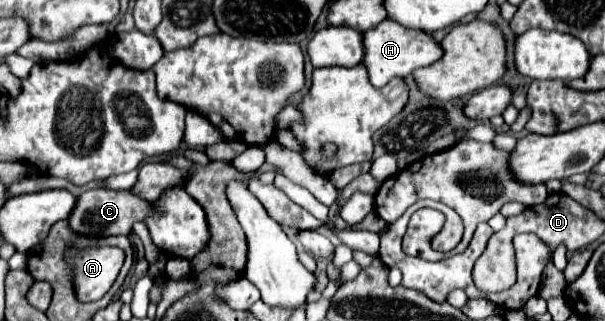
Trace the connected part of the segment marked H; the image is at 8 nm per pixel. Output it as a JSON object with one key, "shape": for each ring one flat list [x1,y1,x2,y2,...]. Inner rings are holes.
{"shape":[[383,20,379,26,365,32,365,58,363,64,369,70,371,84,383,88,395,76,409,76,413,70,433,64,443,56,441,44,429,32,417,32,413,28,401,28,395,20]]}

